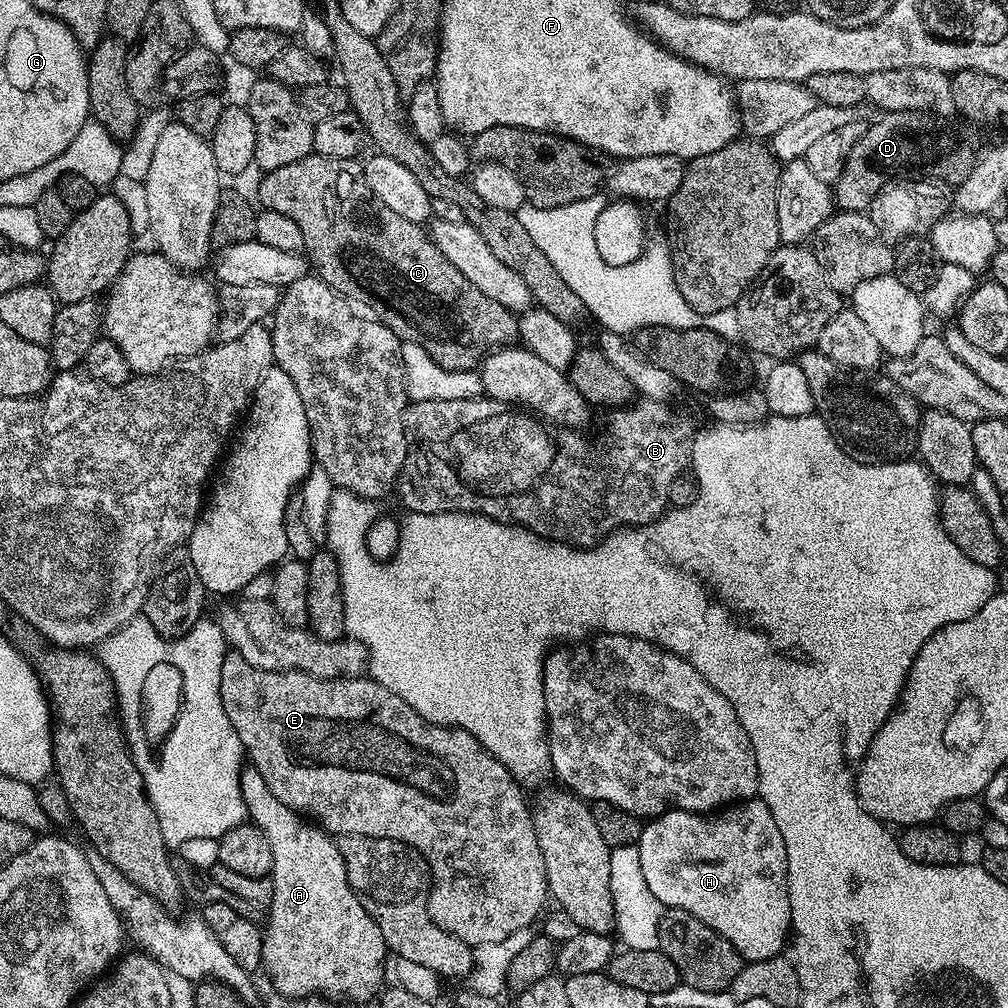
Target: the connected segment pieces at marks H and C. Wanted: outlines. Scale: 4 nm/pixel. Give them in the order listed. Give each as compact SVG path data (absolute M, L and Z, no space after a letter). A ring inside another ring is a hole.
M759 798L741 800L723 810L713 811L711 814L673 810L663 812L660 816L653 816L640 829L638 847L642 858L642 874L646 877L646 886L650 886L650 894L654 894L654 898L658 898L658 902L663 904L665 909L681 908L690 914L694 914L694 918L698 918L706 926L710 926L710 930L717 932L721 940L730 942L730 946L734 946L734 950L738 950L738 954L744 957L745 961L774 958L785 951L792 931L790 898L788 897L788 883L786 882L786 874L788 873L786 846L782 834L778 831L777 824L774 822L774 814L770 814L768 807Z
M313 154L302 158L299 162L290 162L290 166L282 166L273 172L265 172L259 177L261 179L261 205L264 208L278 210L278 214L286 214L286 218L293 220L298 226L298 230L302 230L302 242L304 243L302 252L308 257L311 271L320 279L325 280L333 290L342 293L343 296L357 298L356 296L362 295L363 292L368 292L369 298L372 299L373 310L371 309L371 311L383 320L384 325L390 330L394 330L394 334L404 344L422 346L422 350L426 350L426 354L430 354L430 358L434 358L434 362L438 362L440 368L467 372L475 369L489 352L511 345L520 334L517 313L510 311L509 308L498 302L494 302L494 298L486 298L486 294L482 294L482 290L478 290L478 286L474 286L470 282L470 278L466 278L466 274L462 274L462 270L458 270L458 266L454 266L454 262L450 262L450 258L446 258L446 254L442 254L442 250L438 250L431 235L421 225L406 222L406 218L394 214L394 210L389 210L385 204L378 202L374 190L370 190L370 186L366 182L363 167L356 163L355 159L339 160L338 158Z

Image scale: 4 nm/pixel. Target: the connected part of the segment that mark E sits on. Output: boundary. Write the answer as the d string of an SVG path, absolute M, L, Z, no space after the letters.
M231 650L225 651L224 653L222 678L220 679L220 697L222 698L222 706L226 710L226 718L230 718L230 726L234 726L234 731L238 733L238 738L242 742L251 767L256 768L258 774L262 774L262 778L266 778L266 786L270 786L270 790L274 790L274 798L278 798L278 802L290 806L295 812L300 813L300 815L305 818L311 818L319 827L323 828L325 832L335 834L337 837L369 836L370 838L397 840L400 844L408 845L413 853L423 856L424 862L428 865L428 870L432 874L432 889L428 895L428 913L439 928L446 930L446 934L450 934L454 938L462 938L462 942L475 946L478 944L489 944L490 942L502 942L502 938L507 938L509 934L514 934L514 930L522 930L523 928L531 929L533 927L532 923L535 922L536 915L543 910L544 903L549 903L550 893L548 891L548 879L546 878L546 866L542 858L542 850L538 846L538 834L534 830L534 822L532 821L532 808L530 807L529 801L528 804L524 801L523 790L525 791L525 789L522 787L521 781L512 777L506 770L506 766L502 766L502 762L498 762L498 758L494 758L480 745L478 738L474 738L469 732L461 728L443 728L440 724L428 723L428 721L423 720L414 709L410 706L406 706L406 702L402 702L402 698L398 698L398 694L386 690L386 686L382 686L377 680L361 678L359 676L350 676L339 680L323 680L322 678L314 678L305 672L264 672L260 668L250 666L250 662L246 662L246 658L242 658L242 654Z

